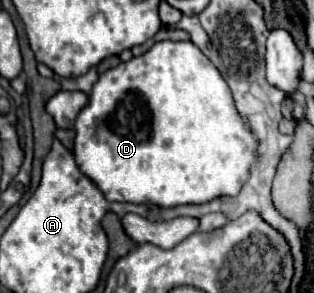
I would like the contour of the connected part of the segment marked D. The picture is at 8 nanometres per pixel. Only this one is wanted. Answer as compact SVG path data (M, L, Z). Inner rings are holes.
M161 41L161 43L155 43L141 57L133 57L131 61L119 63L117 67L105 71L99 77L99 81L93 85L93 91L89 95L89 105L79 113L74 131L77 131L73 146L75 161L79 163L81 171L91 181L97 183L97 187L103 191L107 201L155 203L163 209L171 209L171 207L179 207L179 205L203 205L203 203L209 203L209 201L213 201L217 197L225 197L225 195L233 197L233 195L239 195L241 187L245 185L245 181L249 177L249 167L257 159L257 139L253 139L253 133L245 127L245 121L241 119L241 115L239 115L239 111L233 103L233 95L229 91L229 85L225 83L225 79L221 77L217 67L191 41L179 41L179 43ZM91 141L95 141L95 147L87 147L87 143L91 143Z

